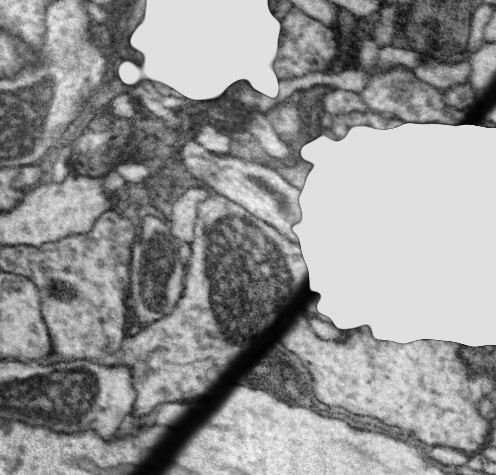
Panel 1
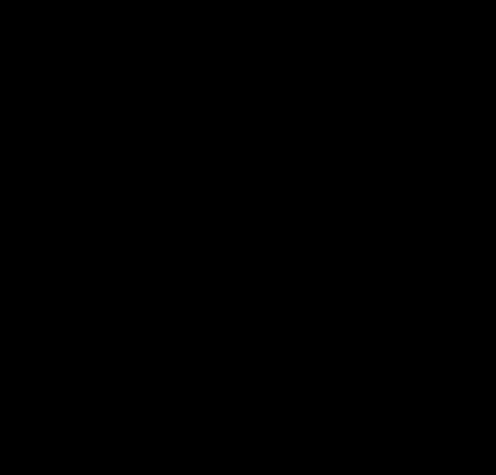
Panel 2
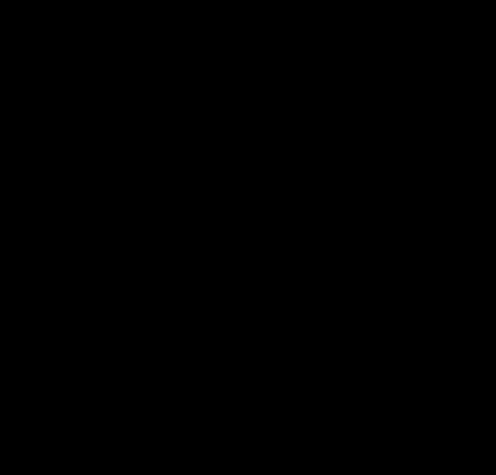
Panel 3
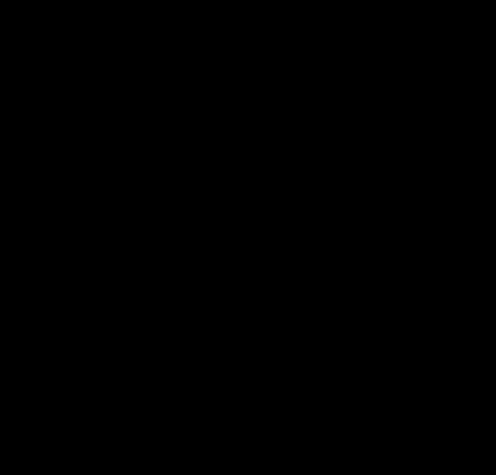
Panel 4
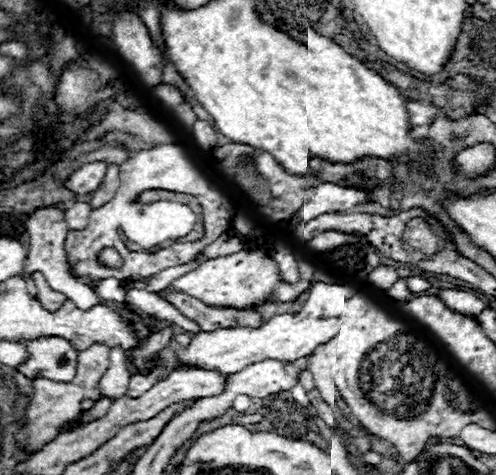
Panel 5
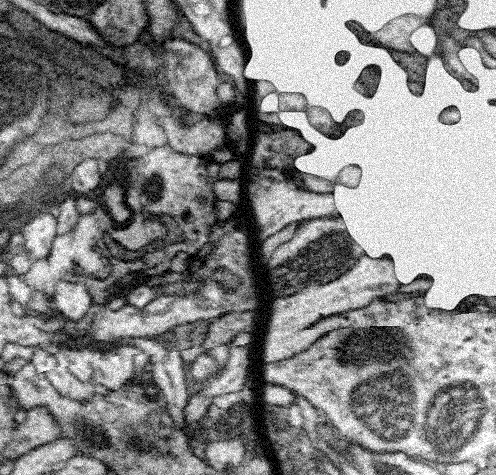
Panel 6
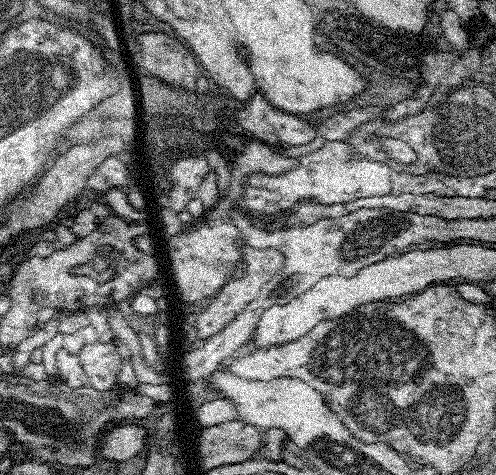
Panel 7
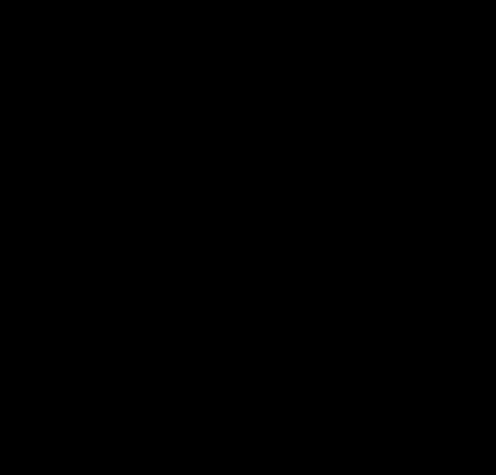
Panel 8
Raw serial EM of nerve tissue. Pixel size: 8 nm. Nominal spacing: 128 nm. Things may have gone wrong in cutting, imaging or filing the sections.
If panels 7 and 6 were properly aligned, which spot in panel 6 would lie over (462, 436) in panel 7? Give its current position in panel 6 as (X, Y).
(473, 434)

